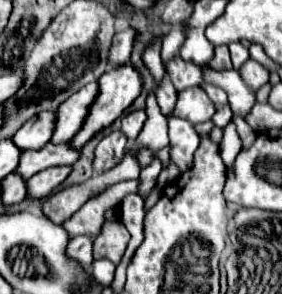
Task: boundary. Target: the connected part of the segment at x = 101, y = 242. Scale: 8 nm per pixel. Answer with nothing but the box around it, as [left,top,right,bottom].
[94,222,130,266]

